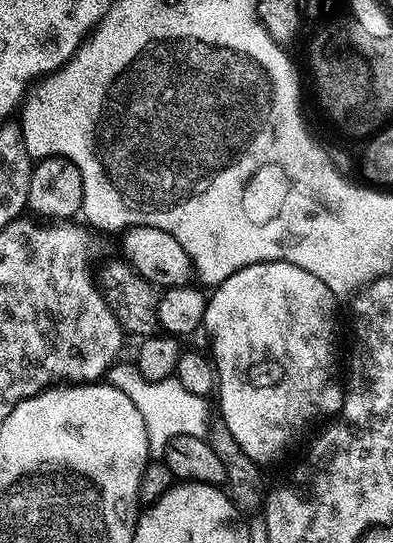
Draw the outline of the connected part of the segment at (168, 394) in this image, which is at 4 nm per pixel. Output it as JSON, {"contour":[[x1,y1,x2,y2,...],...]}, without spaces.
{"contour":[[122,364,111,365,104,381,105,384,116,387,116,391,124,391,124,395,128,395,128,399,132,399,132,403,136,403,136,411,140,411,140,416,144,419,144,427,148,433,148,447,150,448,151,458,161,458,166,444,173,436,194,435,203,438,207,436,207,398,192,395,192,391,180,387,180,383,173,377,163,381,149,381,144,379,144,375,140,375,137,364]]}

